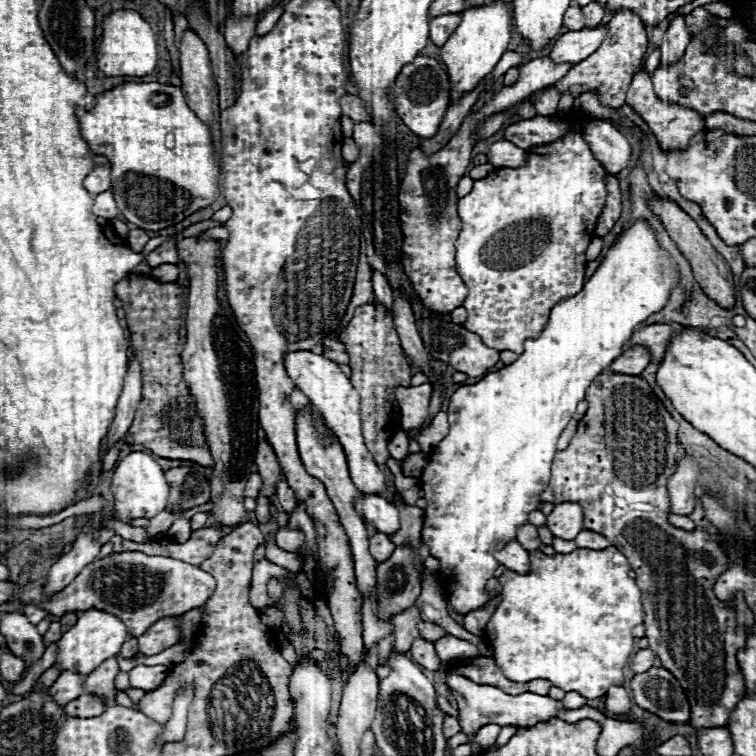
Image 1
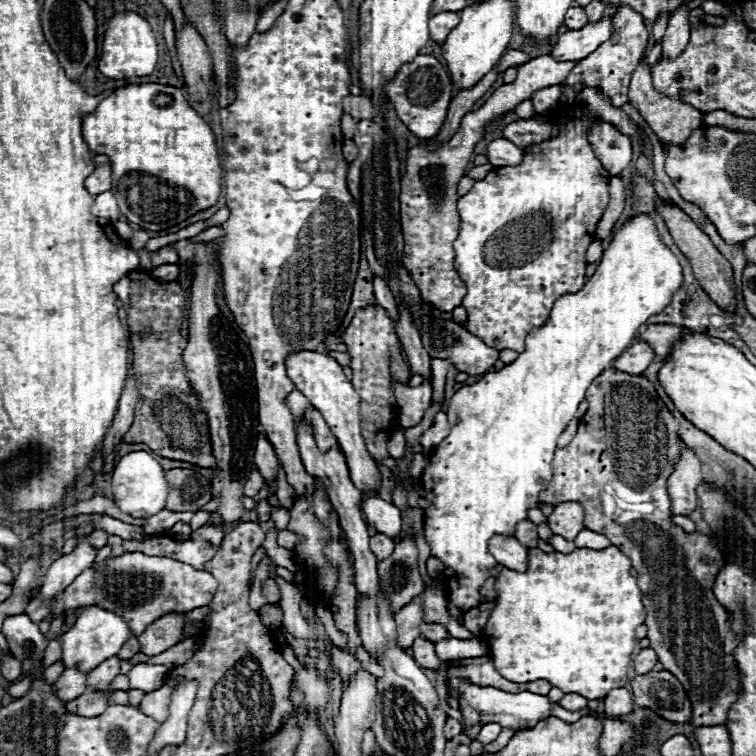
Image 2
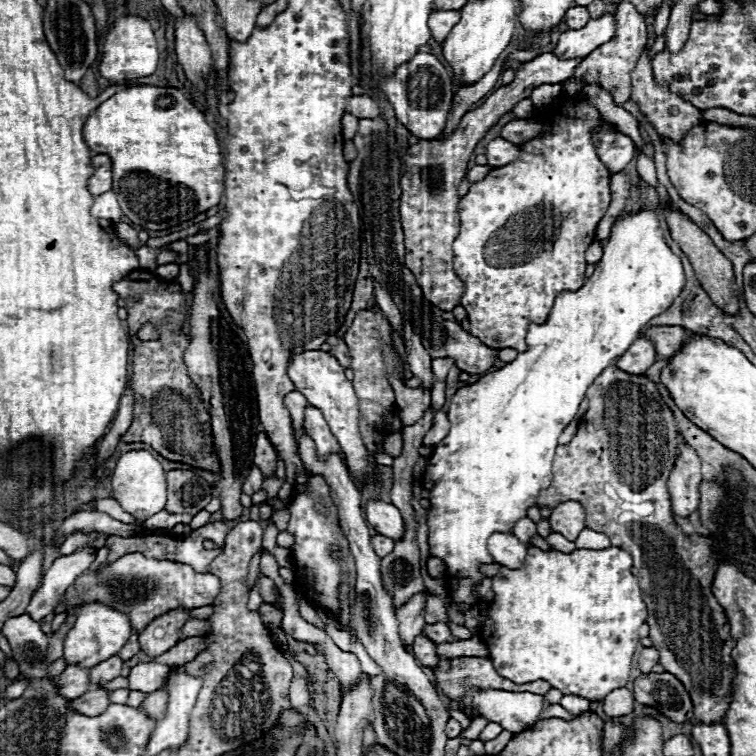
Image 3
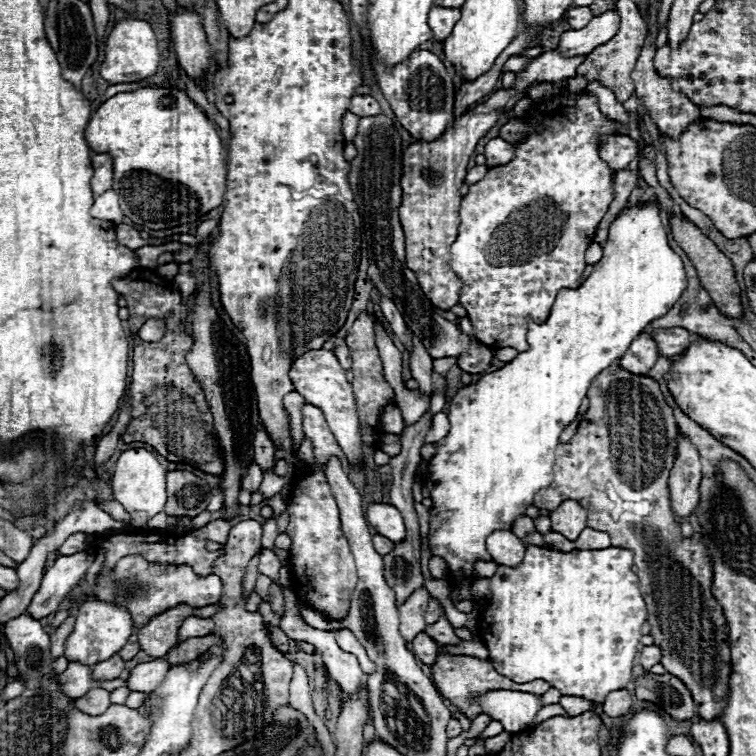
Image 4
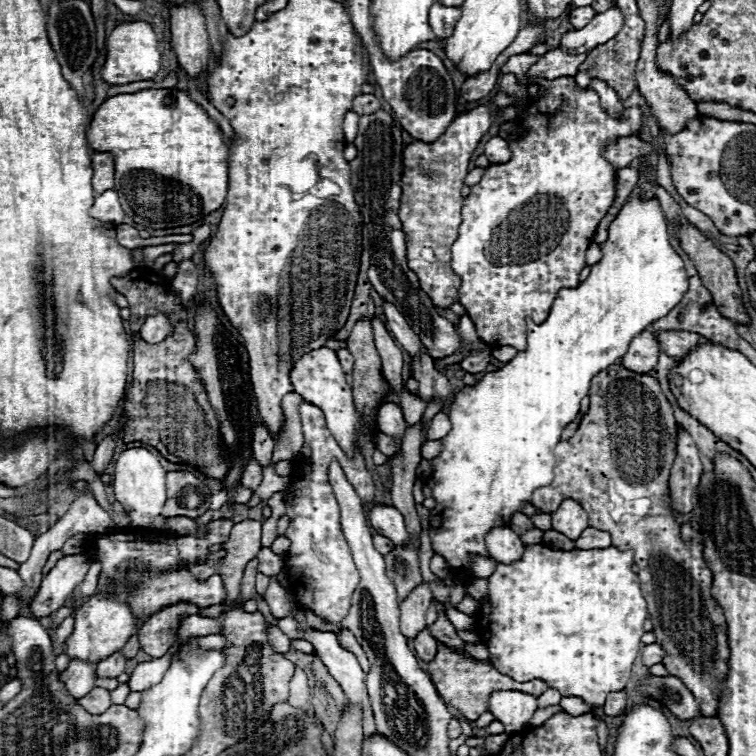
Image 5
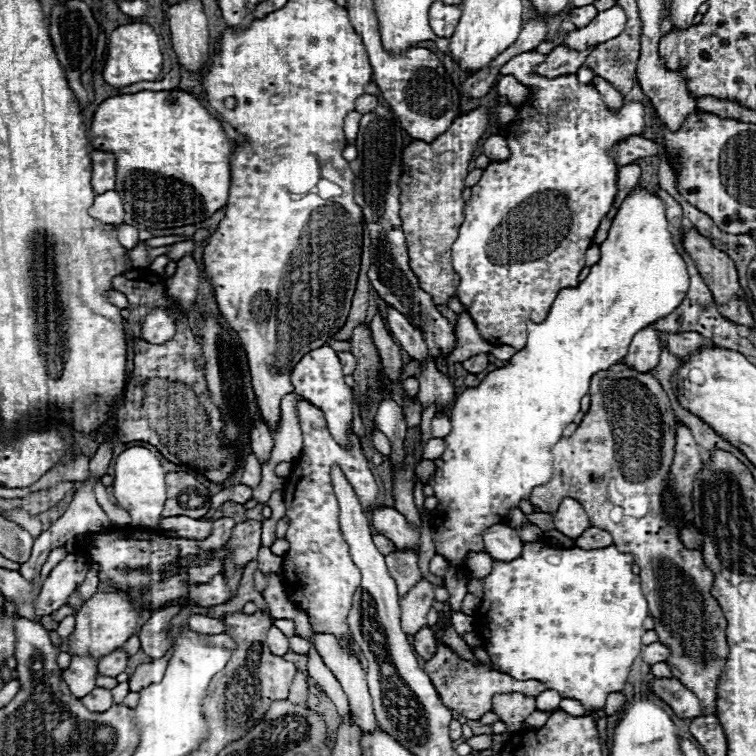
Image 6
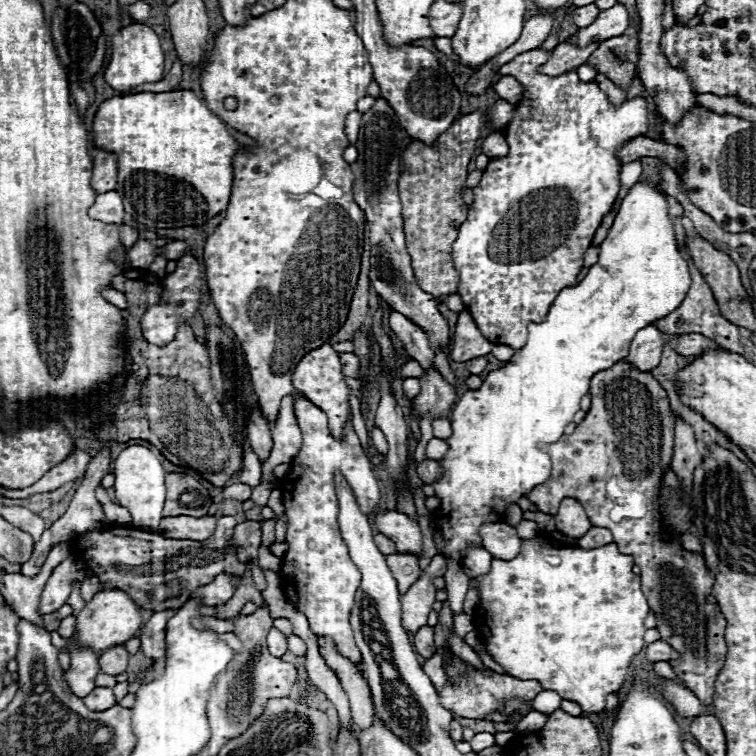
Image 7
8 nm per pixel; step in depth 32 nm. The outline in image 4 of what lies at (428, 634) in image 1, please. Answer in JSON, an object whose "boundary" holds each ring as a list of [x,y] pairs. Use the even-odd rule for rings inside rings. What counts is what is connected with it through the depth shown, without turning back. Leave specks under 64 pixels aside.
{"boundary":[[[445,616],[440,618],[436,623],[427,625],[425,632],[428,632],[438,644],[460,644],[462,640],[454,634],[452,624],[446,619]]]}

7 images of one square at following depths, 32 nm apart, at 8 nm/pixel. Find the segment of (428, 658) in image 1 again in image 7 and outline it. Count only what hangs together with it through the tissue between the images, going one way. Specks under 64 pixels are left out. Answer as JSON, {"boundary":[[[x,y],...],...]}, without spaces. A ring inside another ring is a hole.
{"boundary":[[[422,626],[416,634],[414,634],[414,648],[418,650],[418,654],[420,656],[424,656],[424,658],[430,658],[434,652],[436,652],[436,648],[434,648],[434,640],[432,640],[432,628],[430,626]]]}

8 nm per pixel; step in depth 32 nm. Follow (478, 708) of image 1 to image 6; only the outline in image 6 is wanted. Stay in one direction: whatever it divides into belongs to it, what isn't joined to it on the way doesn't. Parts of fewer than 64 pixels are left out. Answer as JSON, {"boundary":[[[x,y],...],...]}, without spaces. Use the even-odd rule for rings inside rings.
{"boundary":[[[502,694],[494,696],[494,712],[506,722],[508,732],[518,732],[524,718],[534,712],[534,698],[522,694]]]}

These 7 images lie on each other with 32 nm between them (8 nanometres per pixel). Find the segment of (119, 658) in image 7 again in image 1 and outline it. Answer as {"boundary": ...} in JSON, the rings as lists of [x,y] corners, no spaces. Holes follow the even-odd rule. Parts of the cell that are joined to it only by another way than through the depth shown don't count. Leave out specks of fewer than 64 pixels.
{"boundary":[[[108,658],[94,672],[90,672],[86,676],[84,688],[90,690],[92,694],[102,694],[106,698],[106,706],[114,706],[116,704],[116,702],[112,702],[114,694],[116,694],[116,690],[114,690],[114,678],[116,678],[118,672],[120,672],[118,660],[116,658]]]}

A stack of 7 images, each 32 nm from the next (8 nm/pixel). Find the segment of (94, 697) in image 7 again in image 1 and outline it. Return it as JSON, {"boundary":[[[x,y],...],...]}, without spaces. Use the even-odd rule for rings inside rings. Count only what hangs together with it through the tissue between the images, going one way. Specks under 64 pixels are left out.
{"boundary":[[[82,694],[78,696],[76,700],[68,702],[64,706],[66,714],[70,716],[78,716],[78,718],[92,718],[92,716],[98,716],[106,710],[106,704],[104,704],[104,698],[96,696],[96,694]]]}

